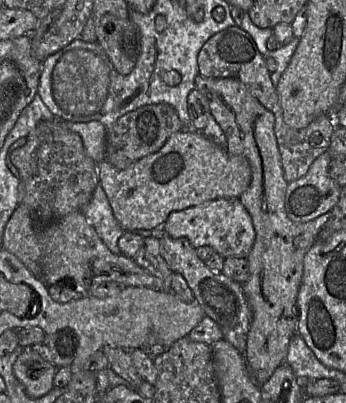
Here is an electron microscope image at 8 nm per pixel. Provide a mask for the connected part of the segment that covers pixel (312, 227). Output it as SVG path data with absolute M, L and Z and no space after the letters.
M198 74L195 89L207 98L210 113L226 136L227 151L246 159L251 169L250 185L238 198L250 214L256 233L247 257L250 277L244 284L252 313L244 359L253 380L262 386L286 360L288 342L298 318L292 305L302 282L304 257L318 240L330 213L305 223L294 222L287 216L285 195L289 182L285 179L274 132L275 116L250 94L244 83L236 78L207 78Z

